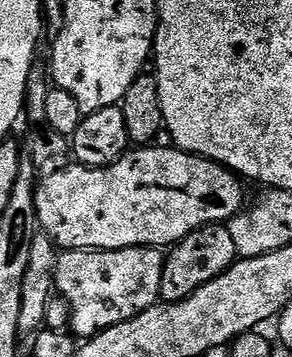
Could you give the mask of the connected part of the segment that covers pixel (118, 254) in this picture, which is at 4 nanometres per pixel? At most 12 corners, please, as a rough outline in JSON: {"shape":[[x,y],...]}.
{"shape":[[158,248],[67,250],[54,291],[79,338],[160,303]]}

